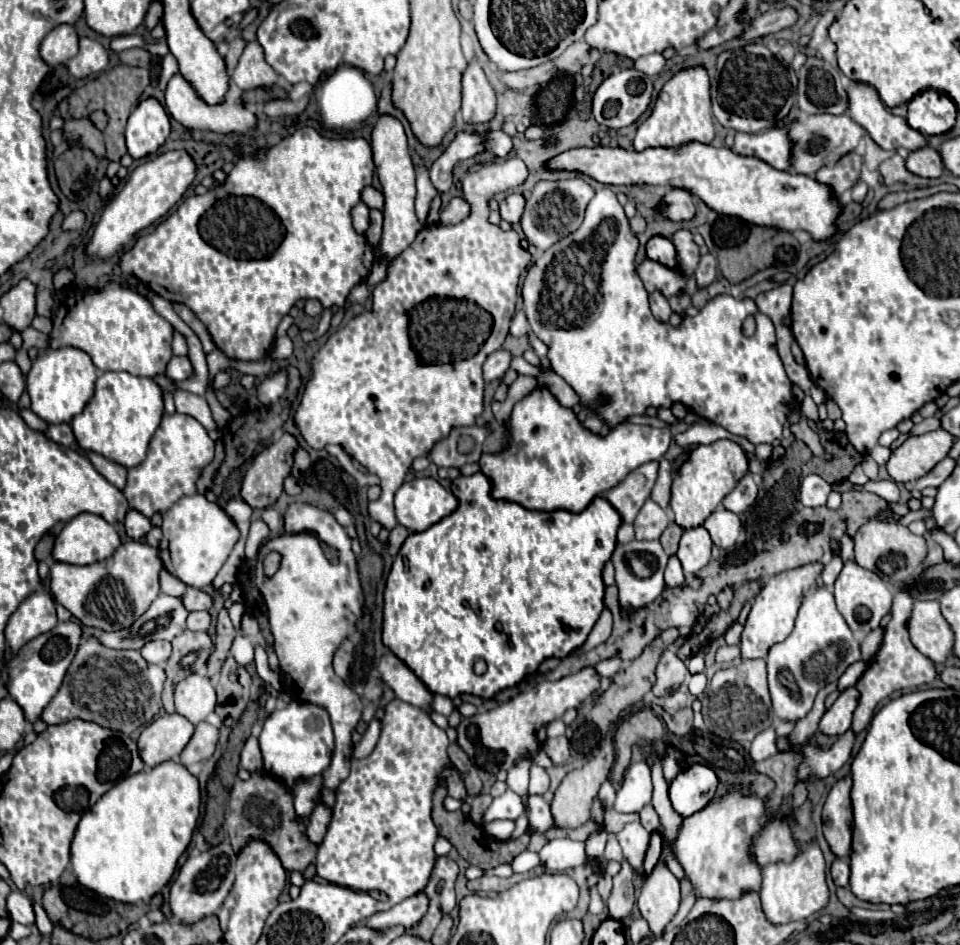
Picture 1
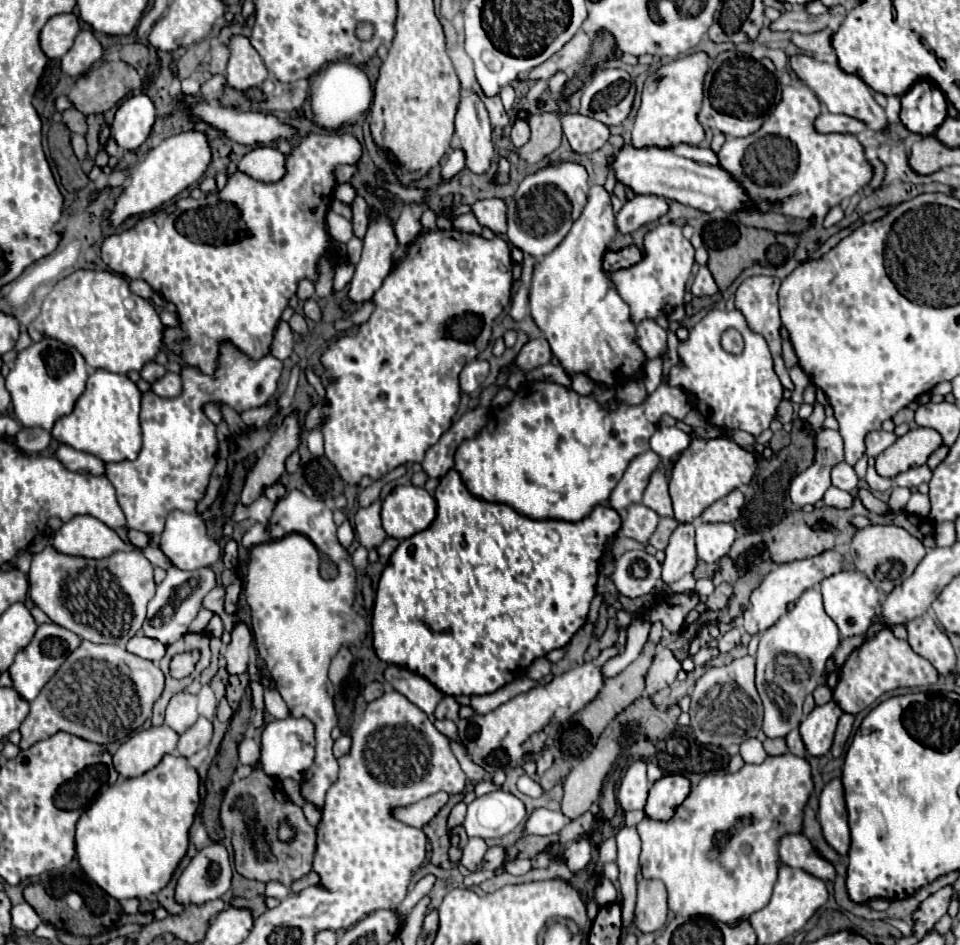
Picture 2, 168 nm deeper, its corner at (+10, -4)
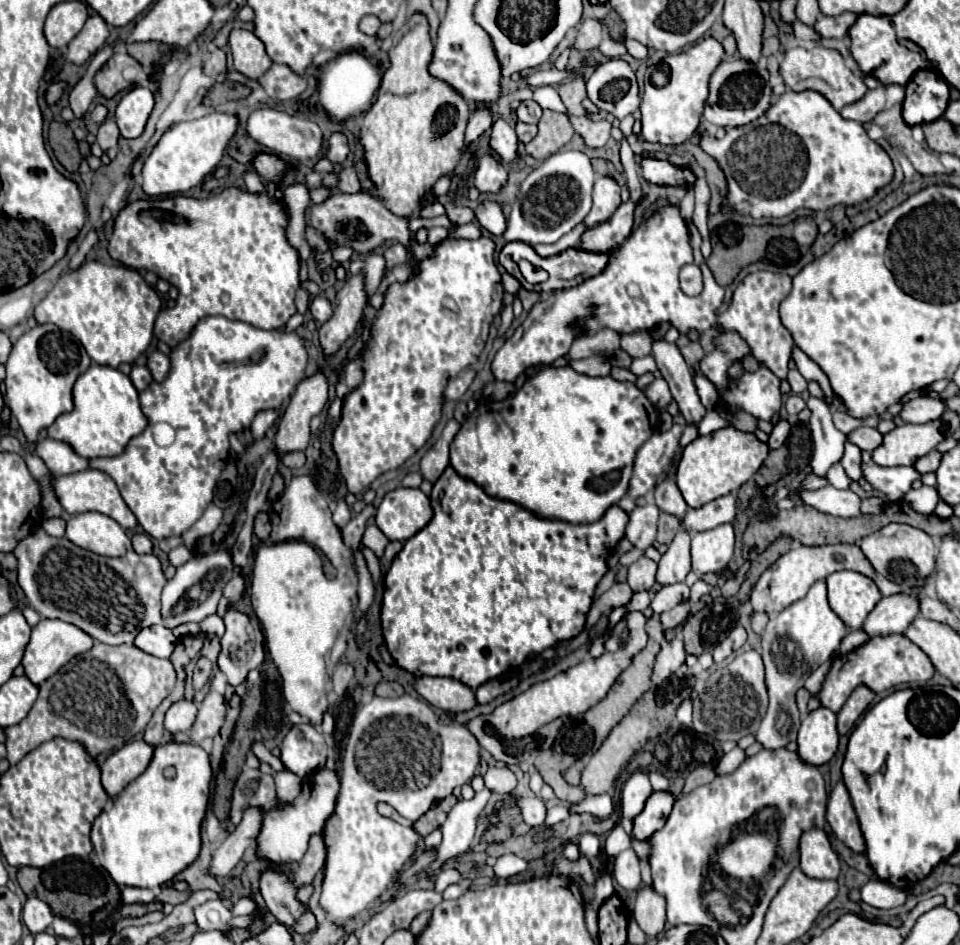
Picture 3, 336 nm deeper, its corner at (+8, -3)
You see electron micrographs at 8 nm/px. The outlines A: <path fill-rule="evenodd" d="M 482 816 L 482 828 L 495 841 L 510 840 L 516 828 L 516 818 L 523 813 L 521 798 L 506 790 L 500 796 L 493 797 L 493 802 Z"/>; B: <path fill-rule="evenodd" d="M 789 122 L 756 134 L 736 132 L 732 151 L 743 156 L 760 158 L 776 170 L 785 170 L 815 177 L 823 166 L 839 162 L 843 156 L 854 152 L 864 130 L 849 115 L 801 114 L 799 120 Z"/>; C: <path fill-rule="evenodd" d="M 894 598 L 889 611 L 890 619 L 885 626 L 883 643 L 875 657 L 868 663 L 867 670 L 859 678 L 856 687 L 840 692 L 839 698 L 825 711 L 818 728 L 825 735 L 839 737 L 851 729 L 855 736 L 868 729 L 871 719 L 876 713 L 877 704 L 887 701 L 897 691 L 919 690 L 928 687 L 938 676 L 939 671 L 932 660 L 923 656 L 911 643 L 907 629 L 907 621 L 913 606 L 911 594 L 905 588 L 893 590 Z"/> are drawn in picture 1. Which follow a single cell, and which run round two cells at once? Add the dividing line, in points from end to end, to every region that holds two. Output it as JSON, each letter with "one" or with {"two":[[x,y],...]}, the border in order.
{"A":{"two":[[515,821],[513,819],[492,819],[482,824]]},"B":{"two":[[788,126],[786,136],[791,142],[789,148],[790,170]]},"C":{"two":[[856,687],[859,697],[852,714],[850,728]]}}

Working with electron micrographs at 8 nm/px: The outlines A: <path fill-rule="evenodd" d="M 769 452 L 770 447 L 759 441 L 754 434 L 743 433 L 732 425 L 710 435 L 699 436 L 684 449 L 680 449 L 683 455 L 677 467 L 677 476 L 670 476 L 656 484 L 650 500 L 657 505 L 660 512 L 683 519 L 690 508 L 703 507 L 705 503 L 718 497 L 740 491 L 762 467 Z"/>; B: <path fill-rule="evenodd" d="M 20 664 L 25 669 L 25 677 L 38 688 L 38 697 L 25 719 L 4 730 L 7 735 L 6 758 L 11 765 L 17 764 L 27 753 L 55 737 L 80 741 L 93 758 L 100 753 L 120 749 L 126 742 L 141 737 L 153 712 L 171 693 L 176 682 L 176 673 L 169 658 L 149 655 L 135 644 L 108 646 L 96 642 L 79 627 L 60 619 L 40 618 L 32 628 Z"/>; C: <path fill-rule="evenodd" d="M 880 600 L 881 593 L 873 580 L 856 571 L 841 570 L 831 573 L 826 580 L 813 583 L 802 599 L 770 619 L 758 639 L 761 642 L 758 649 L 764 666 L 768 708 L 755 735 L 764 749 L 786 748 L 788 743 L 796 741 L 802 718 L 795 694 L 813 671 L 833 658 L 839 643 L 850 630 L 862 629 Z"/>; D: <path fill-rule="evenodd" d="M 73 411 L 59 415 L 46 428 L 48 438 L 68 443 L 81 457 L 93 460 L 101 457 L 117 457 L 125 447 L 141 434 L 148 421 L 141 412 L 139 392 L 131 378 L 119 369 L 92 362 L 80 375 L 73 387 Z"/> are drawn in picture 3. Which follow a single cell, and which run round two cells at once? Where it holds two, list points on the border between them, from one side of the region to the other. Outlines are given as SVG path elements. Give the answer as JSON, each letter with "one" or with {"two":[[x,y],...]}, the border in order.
{"A":{"two":[[674,477],[675,484],[683,501],[690,507]]},"B":{"two":[[94,641],[87,650],[73,656],[37,687]]},"C":{"two":[[826,580],[825,588],[828,606],[849,630]]},"D":"one"}

